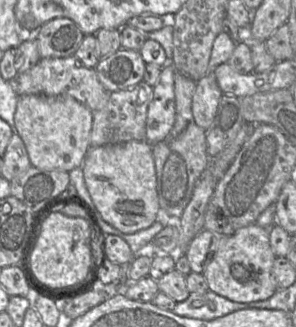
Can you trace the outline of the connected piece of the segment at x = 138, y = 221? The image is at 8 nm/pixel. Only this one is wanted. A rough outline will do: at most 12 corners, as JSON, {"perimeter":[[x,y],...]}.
{"perimeter":[[152,144],[90,147],[86,188],[124,234],[160,209]]}

